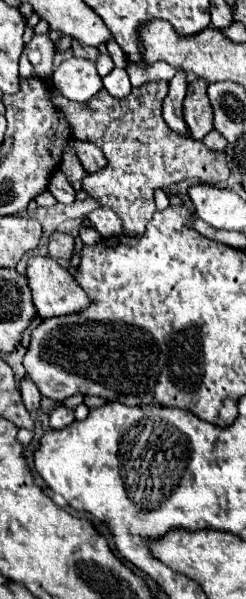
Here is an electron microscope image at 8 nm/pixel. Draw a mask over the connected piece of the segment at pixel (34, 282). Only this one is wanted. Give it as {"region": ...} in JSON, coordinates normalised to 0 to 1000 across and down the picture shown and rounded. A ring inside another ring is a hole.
{"region":[[[138,427],[114,434],[114,447],[106,447],[106,464],[114,464],[114,477],[130,487],[130,501],[138,511],[163,524],[163,531],[220,531],[220,528],[260,528],[260,524],[293,524],[293,521],[325,521],[366,508],[358,491],[301,471],[293,457],[252,447],[228,434],[211,431],[171,431],[171,427]]]}

